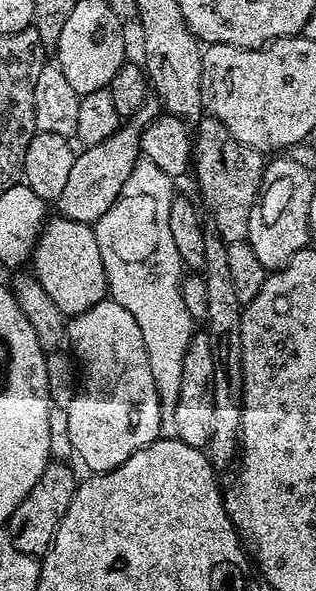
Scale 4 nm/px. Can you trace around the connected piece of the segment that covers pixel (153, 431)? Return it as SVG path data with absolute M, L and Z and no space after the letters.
M108 297L93 305L93 309L85 309L85 313L68 318L65 339L69 347L71 343L70 350L77 360L77 371L81 376L73 401L66 407L69 441L73 441L75 455L88 467L88 472L112 471L117 465L129 461L137 449L160 438L161 421L165 418L165 408L159 404L153 373L149 373L149 357L145 353L145 341L141 341L141 329L137 329L137 321L133 321L133 316L122 305Z

